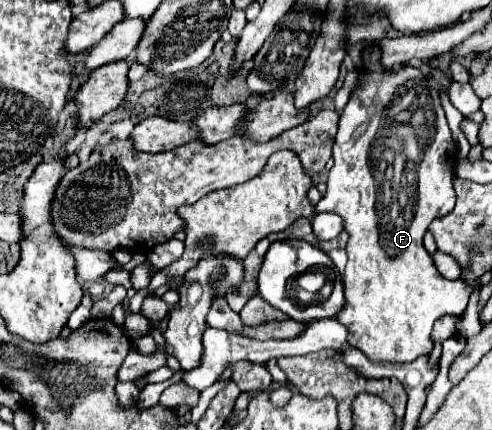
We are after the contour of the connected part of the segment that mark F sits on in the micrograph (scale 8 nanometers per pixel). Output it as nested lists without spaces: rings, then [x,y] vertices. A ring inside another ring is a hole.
[[[377,47],[365,51],[363,61],[367,69],[363,71],[347,107],[341,113],[339,131],[333,145],[335,163],[327,177],[327,193],[315,205],[315,211],[333,211],[341,215],[345,221],[345,231],[349,233],[345,247],[349,263],[343,275],[347,303],[337,317],[337,321],[349,331],[349,347],[359,349],[375,363],[407,363],[433,351],[433,323],[443,315],[461,315],[471,295],[471,287],[463,281],[445,279],[435,269],[431,255],[423,247],[423,235],[427,233],[429,223],[447,215],[455,205],[453,167],[457,149],[439,101],[439,91],[427,83],[421,69],[383,69]],[[411,157],[415,157],[415,177],[407,175],[405,169],[397,171],[395,163],[389,163],[391,159],[409,161]]]

